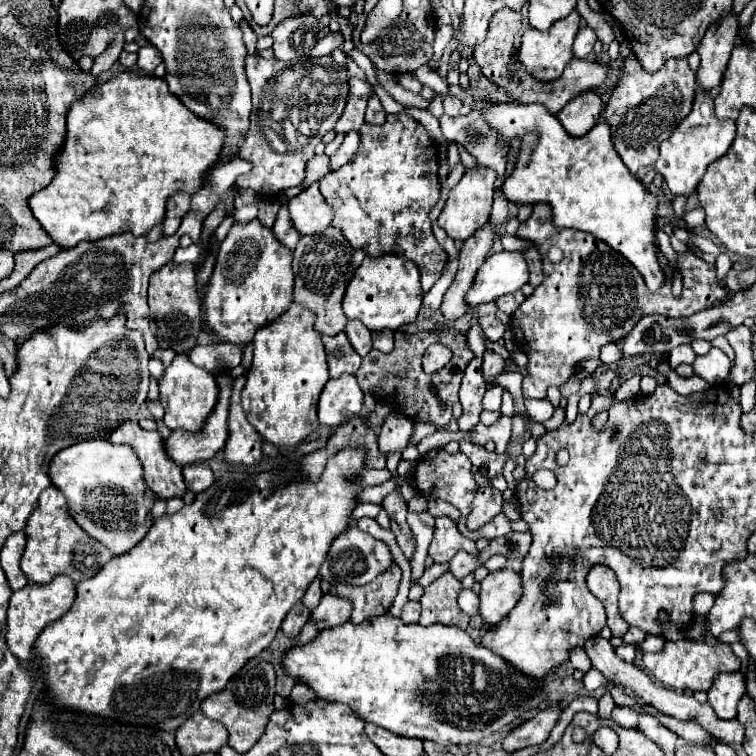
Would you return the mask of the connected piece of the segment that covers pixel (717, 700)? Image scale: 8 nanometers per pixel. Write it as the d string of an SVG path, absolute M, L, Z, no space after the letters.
M721 674L717 682L713 682L709 694L709 704L719 718L735 718L737 702L745 692L745 676L739 674Z

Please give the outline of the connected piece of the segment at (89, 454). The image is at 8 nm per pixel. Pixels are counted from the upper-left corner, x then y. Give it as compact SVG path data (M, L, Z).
M87 440L59 450L49 464L49 478L67 498L73 520L115 556L139 544L153 524L151 508L155 498L145 486L137 454L127 444L117 446L109 440Z

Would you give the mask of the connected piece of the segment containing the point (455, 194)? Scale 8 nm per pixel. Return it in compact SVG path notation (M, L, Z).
M479 168L479 170L467 170L459 184L451 190L449 200L445 202L445 208L437 220L437 224L453 238L465 242L471 238L479 228L485 226L491 214L491 204L493 204L493 184L495 184L495 170L491 168Z

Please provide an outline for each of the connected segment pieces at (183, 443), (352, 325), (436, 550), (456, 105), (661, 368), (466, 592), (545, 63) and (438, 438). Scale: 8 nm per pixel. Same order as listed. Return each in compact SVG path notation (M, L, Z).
M229 372L217 374L219 402L215 410L211 412L205 428L199 434L189 434L185 430L173 430L171 436L165 438L165 452L175 464L185 466L185 464L195 464L195 462L207 462L215 456L215 452L221 450L221 446L225 446L229 382L233 382Z
M349 320L345 326L345 334L359 356L367 356L371 352L371 332L365 330L365 326L361 326L361 322Z
M441 516L435 518L435 534L429 544L429 556L437 564L447 564L459 550L465 550L473 556L477 556L477 546L473 540L465 538L459 530L455 520Z
M447 94L447 96L443 98L443 112L445 112L447 116L459 116L461 106L463 106L461 100L455 98L455 96L451 96L451 94Z
M666 361L659 363L657 371L666 375L667 380L669 380L669 386L671 386L675 392L683 394L683 396L689 396L689 394L695 394L695 392L705 390L705 381L702 378L699 378L699 376L695 374L689 378L681 377L670 368Z
M461 588L457 602L459 602L459 608L461 608L465 614L469 614L469 616L479 614L479 596L477 596L473 590Z
M573 10L573 14L569 14L569 18L561 20L561 22L555 22L549 30L525 30L523 38L521 38L521 44L517 48L517 56L519 56L519 62L525 66L527 74L531 74L535 80L539 82L553 82L557 80L565 66L569 64L569 60L573 58L573 52L571 52L571 46L573 46L573 40L579 32L579 24L581 24L581 16L577 10Z
M437 430L435 434L431 434L431 436L425 436L419 444L417 444L417 450L419 450L419 454L427 454L427 450L433 450L433 448L443 448L449 440L457 440L457 442L461 442L461 440L467 440L467 442L471 442L471 432L449 432L449 430Z

